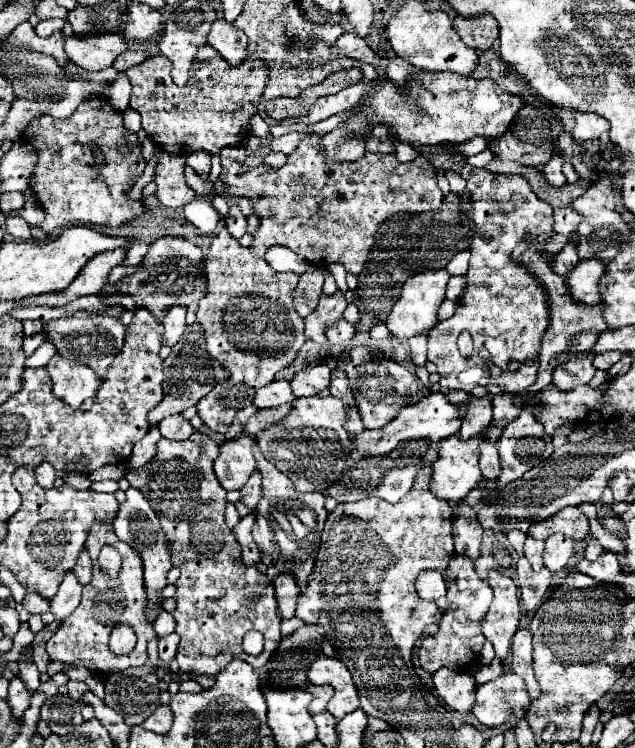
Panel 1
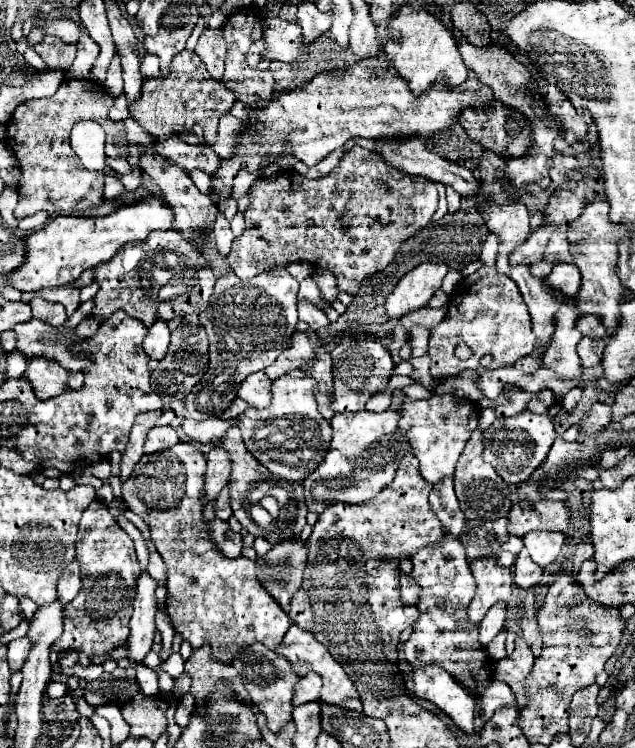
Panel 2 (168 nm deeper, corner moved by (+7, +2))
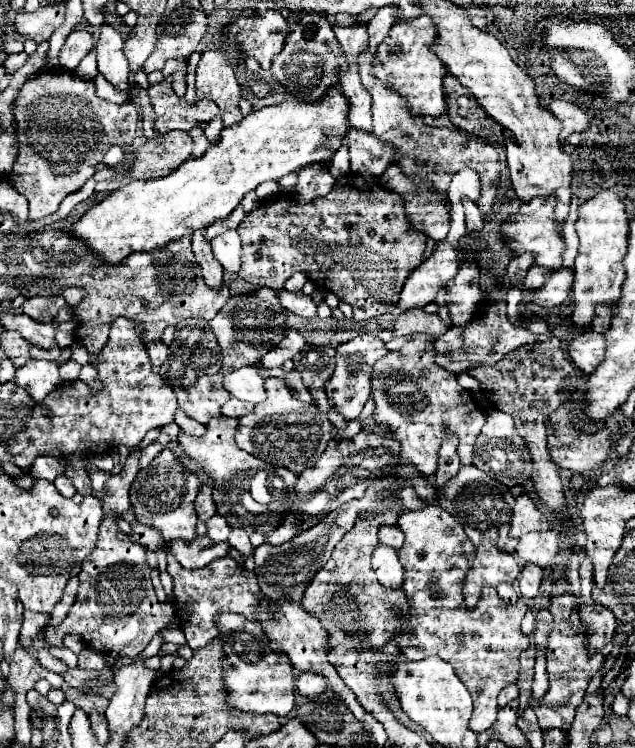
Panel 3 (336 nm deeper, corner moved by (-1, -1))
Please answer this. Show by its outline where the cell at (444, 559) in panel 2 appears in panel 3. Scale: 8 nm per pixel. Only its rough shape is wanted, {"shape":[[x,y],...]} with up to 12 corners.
{"shape":[[444,508],[404,512],[401,589],[410,660],[452,664],[496,720],[500,690],[530,646],[528,606],[462,588],[476,548]]}

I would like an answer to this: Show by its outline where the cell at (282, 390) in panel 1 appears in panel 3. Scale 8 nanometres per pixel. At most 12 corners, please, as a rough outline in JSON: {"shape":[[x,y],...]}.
{"shape":[[256,368],[224,376],[224,386],[238,400],[266,400],[264,378]]}

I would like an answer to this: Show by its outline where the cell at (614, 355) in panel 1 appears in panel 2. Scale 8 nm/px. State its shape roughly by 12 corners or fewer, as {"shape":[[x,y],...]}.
{"shape":[[582,337],[578,355],[582,367],[594,367],[604,353],[604,339]]}

